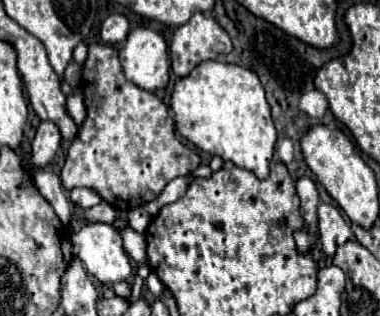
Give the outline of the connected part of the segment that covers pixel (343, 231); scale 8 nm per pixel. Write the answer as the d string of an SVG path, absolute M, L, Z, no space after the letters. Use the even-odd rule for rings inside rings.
M330 204L318 206L318 224L320 224L320 244L326 256L334 256L340 244L354 240L352 228L348 226L340 210Z

